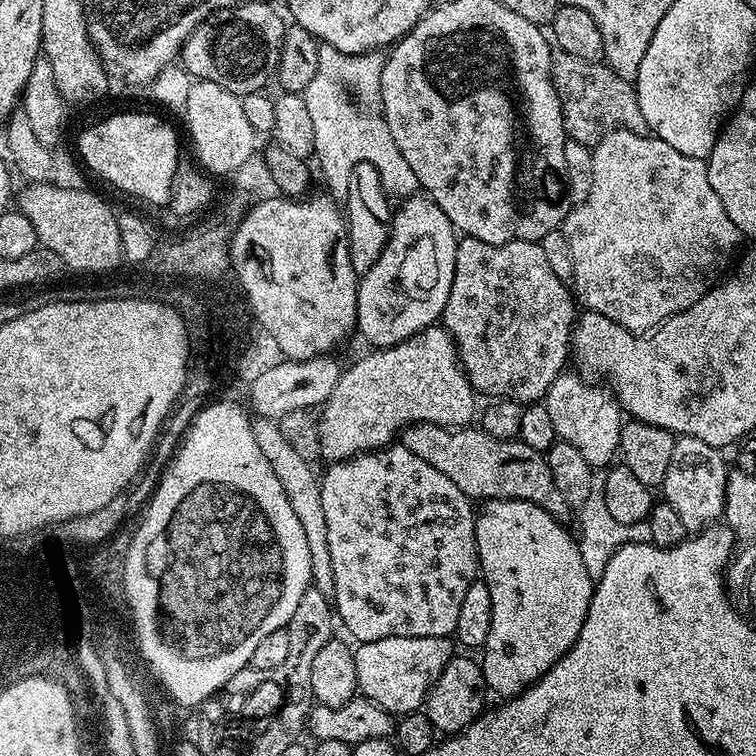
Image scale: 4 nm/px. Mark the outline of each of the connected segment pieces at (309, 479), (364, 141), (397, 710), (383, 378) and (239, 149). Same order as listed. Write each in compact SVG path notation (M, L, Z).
M260 422L255 425L258 450L266 454L266 462L270 462L270 470L278 474L278 482L282 482L282 490L286 490L286 502L294 509L294 515L306 534L306 547L310 550L310 570L312 584L326 598L335 597L334 566L330 566L330 542L326 542L326 513L322 510L322 494L320 480L312 473L308 460L299 452L297 445L282 434L279 423Z
M374 51L362 56L340 54L335 58L337 60L332 64L333 78L338 83L345 84L349 94L368 109L363 112L358 105L351 104L334 85L327 84L323 78L312 80L310 86L304 89L302 95L314 124L314 156L320 159L320 168L324 171L325 182L328 183L327 191L333 200L347 201L352 171L359 164L369 163L378 172L378 178L389 197L407 198L417 195L420 188L418 178L414 170L410 170L406 158L402 158L402 150L398 150L394 138L390 138L390 130L379 105L380 79L385 57L379 51Z
M446 636L426 638L382 638L374 642L360 642L355 645L356 686L359 695L373 700L397 717L407 712L419 712L428 698L428 691L434 686L438 674L454 655L454 644Z
M431 326L424 328L420 332L416 332L412 337L398 342L397 345L392 345L389 348L377 348L369 352L369 356L362 357L357 364L352 364L349 368L347 365L341 371L337 385L334 386L333 393L326 398L322 407L319 409L318 423L320 426L320 439L318 441L318 447L320 447L321 454L325 456L325 461L350 460L354 456L363 456L366 452L374 452L381 448L387 448L399 437L405 428L410 428L413 424L437 424L443 428L467 428L475 421L472 420L475 416L477 419L478 408L476 412L476 400L478 400L478 394L472 389L472 383L468 380L468 375L460 367L460 357L456 351L456 343L452 341L452 335L444 327Z
M193 79L182 119L188 123L188 136L200 159L199 167L213 177L233 174L257 151L258 134L245 117L241 97L214 82Z

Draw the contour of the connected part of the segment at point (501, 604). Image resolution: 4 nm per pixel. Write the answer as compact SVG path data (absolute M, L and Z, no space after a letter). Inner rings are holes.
M490 500L481 508L476 518L476 555L478 572L490 590L492 603L490 634L482 649L484 683L500 698L511 698L526 691L554 662L572 651L588 617L594 577L586 574L577 537L540 506L521 500Z

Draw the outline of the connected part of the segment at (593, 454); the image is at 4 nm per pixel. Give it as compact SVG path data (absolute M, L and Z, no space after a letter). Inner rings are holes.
M571 371L560 373L544 395L542 403L546 410L550 410L550 419L554 422L557 437L575 446L593 470L607 469L615 461L612 459L617 459L620 451L621 406L607 387L604 389L596 384L587 384L583 375Z

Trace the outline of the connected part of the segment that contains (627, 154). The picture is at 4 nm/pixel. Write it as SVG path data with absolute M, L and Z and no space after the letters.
M614 128L596 143L595 148L592 149L592 161L594 162L594 178L590 186L590 194L586 194L586 198L579 201L569 211L562 225L564 237L570 246L570 258L574 258L574 274L571 278L574 296L587 311L597 312L610 318L630 333L648 334L672 316L694 306L698 298L706 295L709 288L713 287L729 271L728 263L731 262L736 247L742 243L742 237L738 226L730 222L730 214L726 214L726 206L722 206L722 198L718 198L718 194L714 194L714 186L710 186L707 163L698 158L690 158L680 153L679 150L674 150L674 146L669 146L667 142L662 142L658 137L651 134L646 136L634 134L625 128Z

